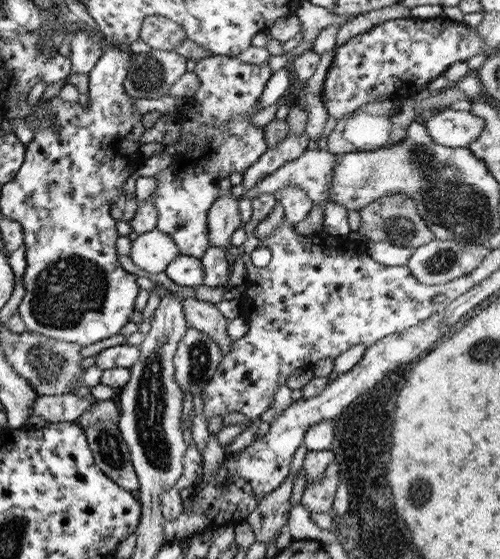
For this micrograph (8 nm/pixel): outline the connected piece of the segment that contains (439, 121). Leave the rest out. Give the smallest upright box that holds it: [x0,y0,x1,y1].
[419,111,484,147]

